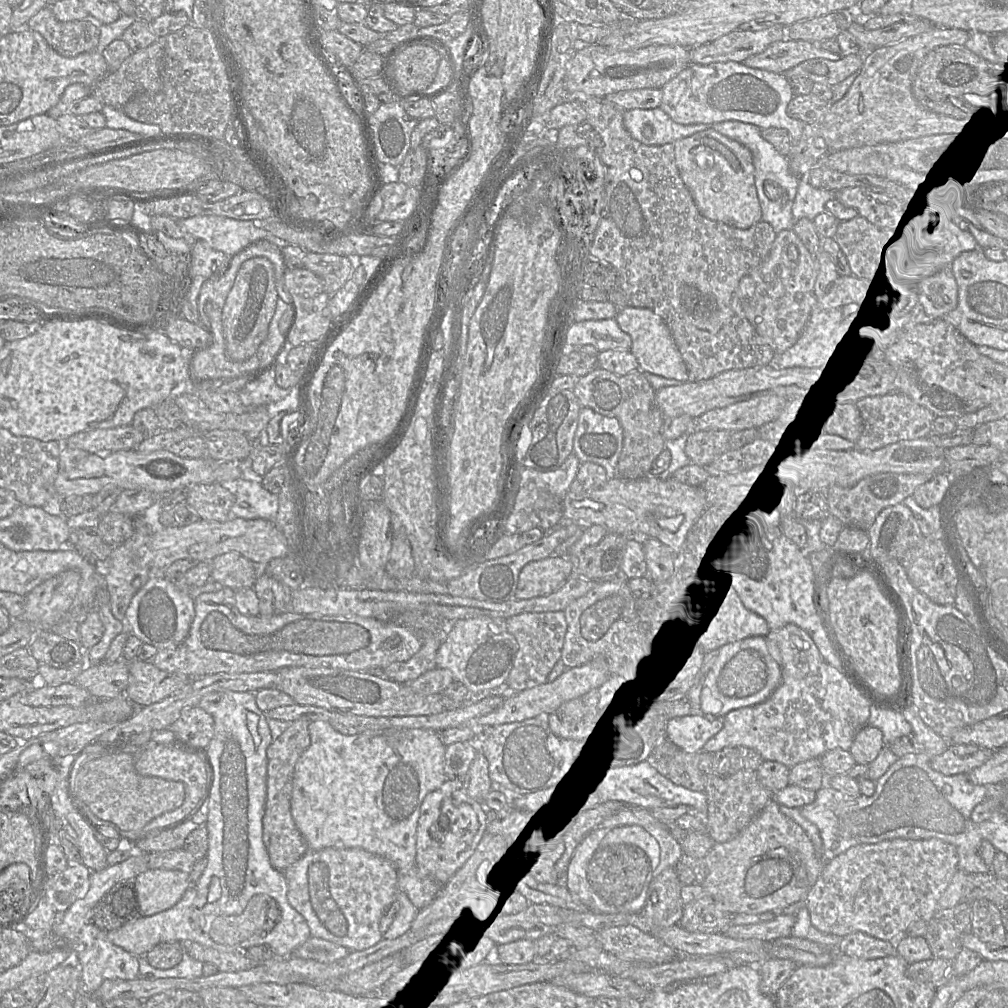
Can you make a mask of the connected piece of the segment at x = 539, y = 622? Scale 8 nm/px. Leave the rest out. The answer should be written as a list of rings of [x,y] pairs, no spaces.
[[[564,611],[521,613],[507,618],[506,624],[508,631],[518,643],[518,651],[505,686],[510,691],[522,691],[548,682],[549,673],[561,659],[567,632],[567,621]]]

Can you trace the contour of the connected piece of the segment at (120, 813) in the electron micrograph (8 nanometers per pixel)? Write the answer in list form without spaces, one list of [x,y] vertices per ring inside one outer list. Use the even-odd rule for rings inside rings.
[[[104,744],[85,747],[72,765],[73,793],[89,806],[99,819],[109,821],[124,831],[142,831],[156,817],[180,807],[185,799],[182,782],[155,776],[142,776],[134,766],[131,753],[111,753]]]

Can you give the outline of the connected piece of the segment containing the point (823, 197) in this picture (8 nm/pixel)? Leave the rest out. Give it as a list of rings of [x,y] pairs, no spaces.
[[[801,177],[792,205],[794,221],[801,218],[812,221],[825,211],[825,204],[832,199],[835,199],[835,191],[814,188],[807,177]]]

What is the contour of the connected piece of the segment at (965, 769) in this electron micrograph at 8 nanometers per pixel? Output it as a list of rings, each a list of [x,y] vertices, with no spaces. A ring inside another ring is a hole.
[[[950,745],[944,753],[932,758],[930,765],[947,776],[968,774],[983,765],[992,754],[992,750],[976,745]]]

